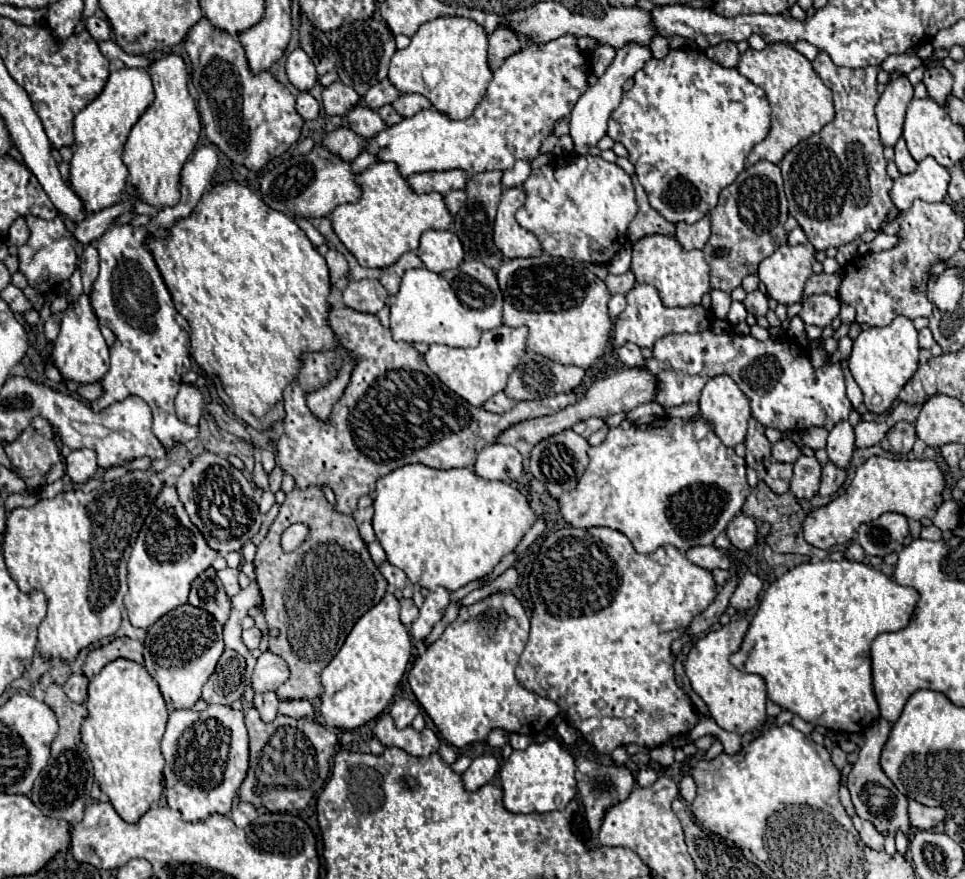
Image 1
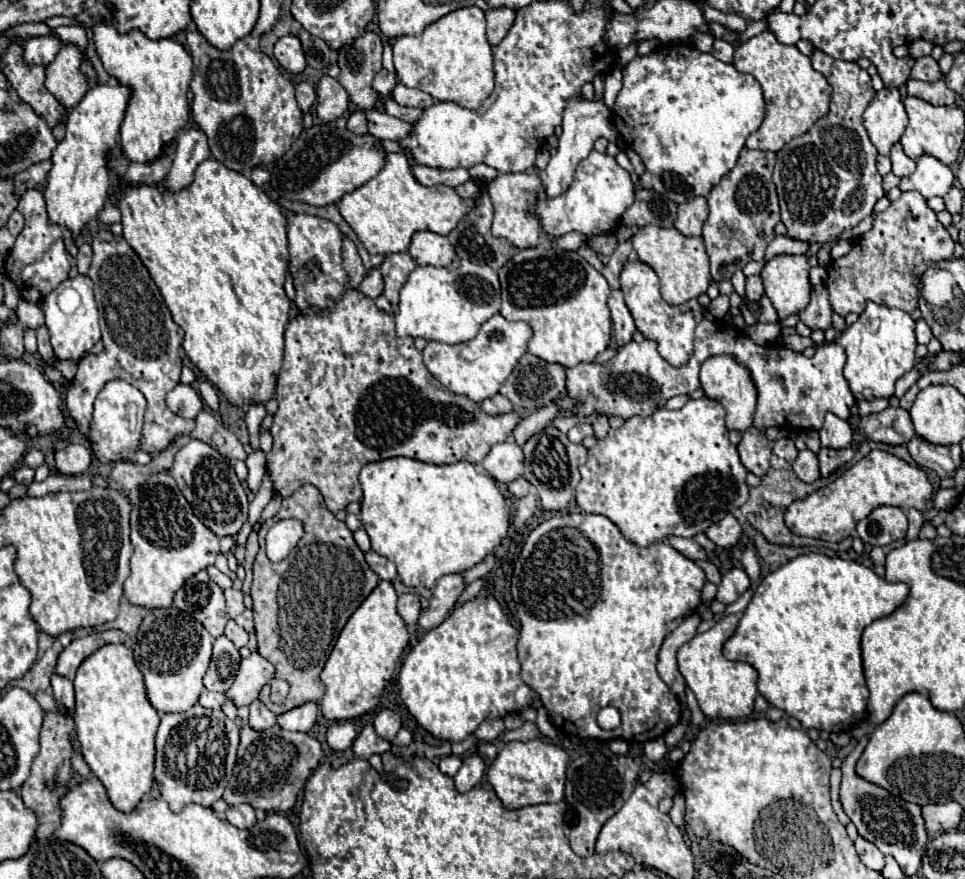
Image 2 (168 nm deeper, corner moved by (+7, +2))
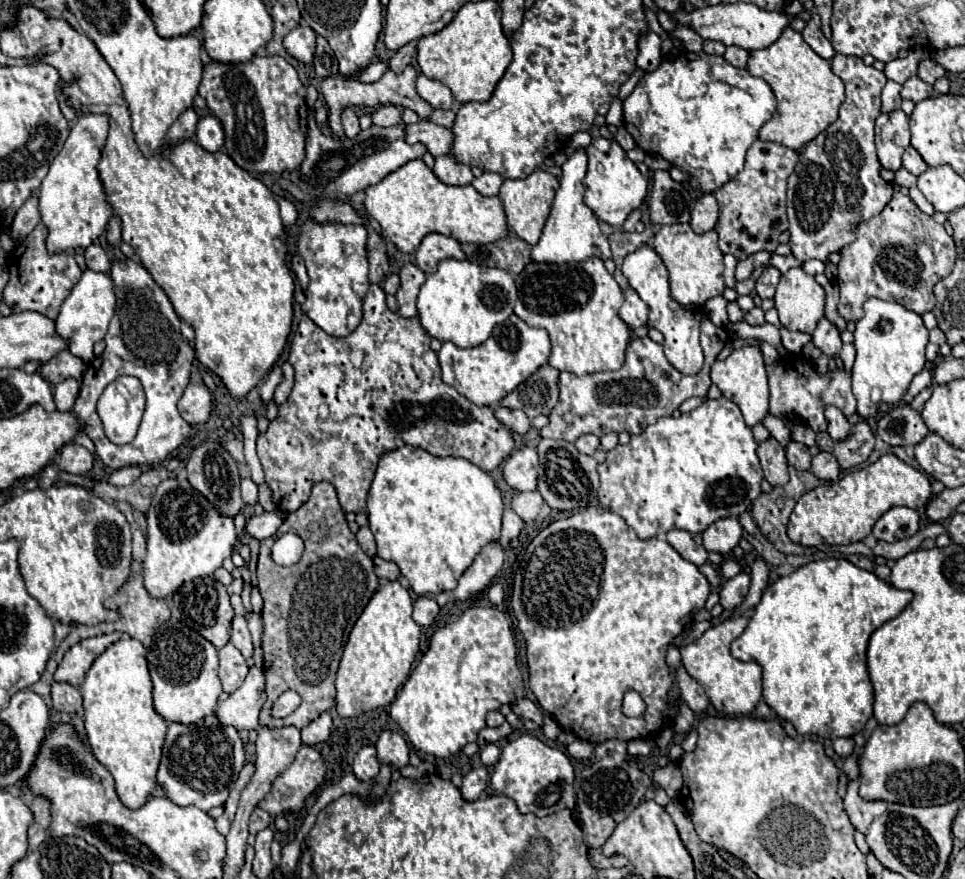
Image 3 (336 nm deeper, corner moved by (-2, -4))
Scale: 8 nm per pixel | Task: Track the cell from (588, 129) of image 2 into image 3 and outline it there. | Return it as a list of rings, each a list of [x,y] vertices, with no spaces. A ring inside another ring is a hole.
[[[577,150],[569,160],[561,166],[561,188],[555,194],[555,202],[545,224],[545,230],[535,246],[531,246],[531,260],[545,262],[545,264],[569,264],[569,262],[585,262],[587,258],[611,258],[607,236],[603,236],[599,228],[599,220],[595,218],[593,210],[583,202],[583,178],[587,172],[587,154],[585,150]]]

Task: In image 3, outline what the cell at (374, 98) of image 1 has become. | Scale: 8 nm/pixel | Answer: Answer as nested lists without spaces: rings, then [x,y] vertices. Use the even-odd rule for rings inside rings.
[[[411,40],[411,42],[409,42],[409,44],[405,44],[403,48],[399,48],[399,50],[395,52],[395,56],[389,60],[391,70],[395,70],[397,74],[399,74],[399,72],[403,72],[403,68],[405,68],[407,64],[411,64],[411,62],[413,62],[415,54],[417,54],[417,40]]]

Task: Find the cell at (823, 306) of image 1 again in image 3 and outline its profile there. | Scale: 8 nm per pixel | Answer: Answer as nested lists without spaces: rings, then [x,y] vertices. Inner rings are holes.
[[[823,318],[819,324],[817,324],[817,330],[813,332],[813,338],[811,342],[829,358],[835,358],[841,350],[841,338],[839,338],[839,332],[837,328],[827,320]]]

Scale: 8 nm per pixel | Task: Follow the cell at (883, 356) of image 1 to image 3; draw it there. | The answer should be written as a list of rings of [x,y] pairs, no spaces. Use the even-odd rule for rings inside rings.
[[[871,298],[863,304],[863,318],[855,328],[857,358],[853,366],[853,394],[857,396],[857,414],[865,420],[873,418],[878,405],[899,404],[913,380],[925,366],[925,346],[929,330],[919,314],[897,302]]]

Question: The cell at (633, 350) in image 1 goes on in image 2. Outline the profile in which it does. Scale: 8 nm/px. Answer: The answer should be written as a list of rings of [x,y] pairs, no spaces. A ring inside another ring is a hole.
[[[612,290],[610,298],[608,298],[608,308],[612,312],[612,326],[614,326],[614,340],[616,346],[622,348],[628,342],[632,342],[632,334],[636,332],[634,320],[624,304],[624,296],[622,290]]]

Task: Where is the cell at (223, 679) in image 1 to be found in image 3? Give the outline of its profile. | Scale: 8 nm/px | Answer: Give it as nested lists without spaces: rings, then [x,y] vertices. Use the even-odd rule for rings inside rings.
[[[227,642],[219,650],[219,678],[223,690],[229,694],[235,692],[243,684],[245,676],[247,676],[247,664],[243,654],[231,642]]]

